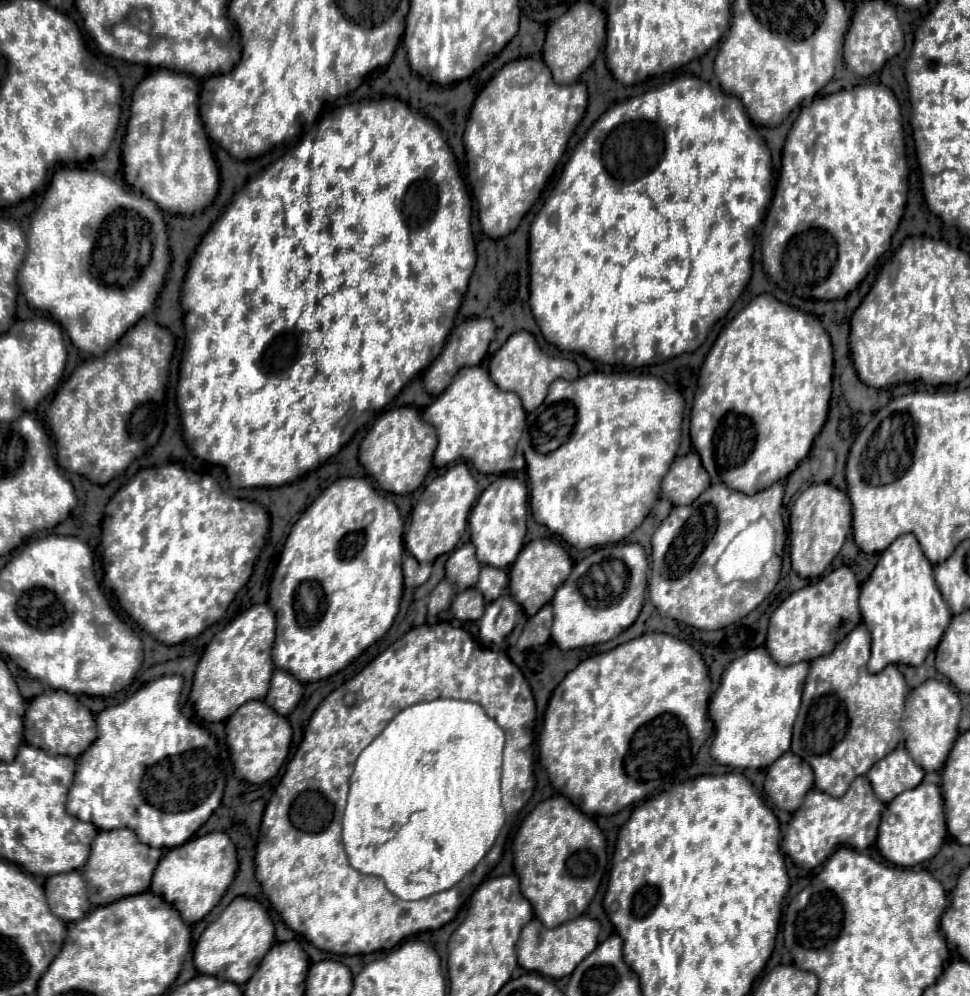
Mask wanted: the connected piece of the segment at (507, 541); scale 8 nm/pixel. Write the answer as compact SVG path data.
M500 476L492 482L476 502L470 514L470 534L472 544L476 546L476 558L480 564L488 564L494 568L508 568L524 544L526 534L526 510L528 510L528 490L518 478Z

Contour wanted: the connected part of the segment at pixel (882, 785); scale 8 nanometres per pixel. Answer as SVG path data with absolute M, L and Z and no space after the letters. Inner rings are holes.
M902 742L894 752L890 752L880 762L876 762L866 776L878 800L888 804L894 796L902 794L902 790L910 790L918 786L926 773L928 772L922 770L918 764L914 764Z

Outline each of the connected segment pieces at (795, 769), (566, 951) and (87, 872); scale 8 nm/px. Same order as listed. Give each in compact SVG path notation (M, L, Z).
M786 752L768 768L764 790L780 810L794 812L802 804L802 798L808 794L812 784L814 774L810 766L796 754Z
M588 916L576 918L574 922L566 922L554 930L544 928L534 918L524 926L522 938L518 940L518 964L524 970L538 972L554 980L570 976L574 966L578 966L578 962L582 962L582 958L586 958L586 954L590 954L598 946L598 932L600 932L598 920L592 920Z
M118 828L118 830L108 830L108 832L100 830L92 842L90 858L86 866L82 868L86 882L98 888L98 890L92 890L90 902L94 906L104 906L124 896L146 892L150 888L150 880L160 858L162 858L162 850L142 844L130 828Z

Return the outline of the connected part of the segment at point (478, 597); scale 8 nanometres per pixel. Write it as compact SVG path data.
M468 588L460 594L456 594L450 610L462 622L478 620L484 614L484 598L476 588Z

